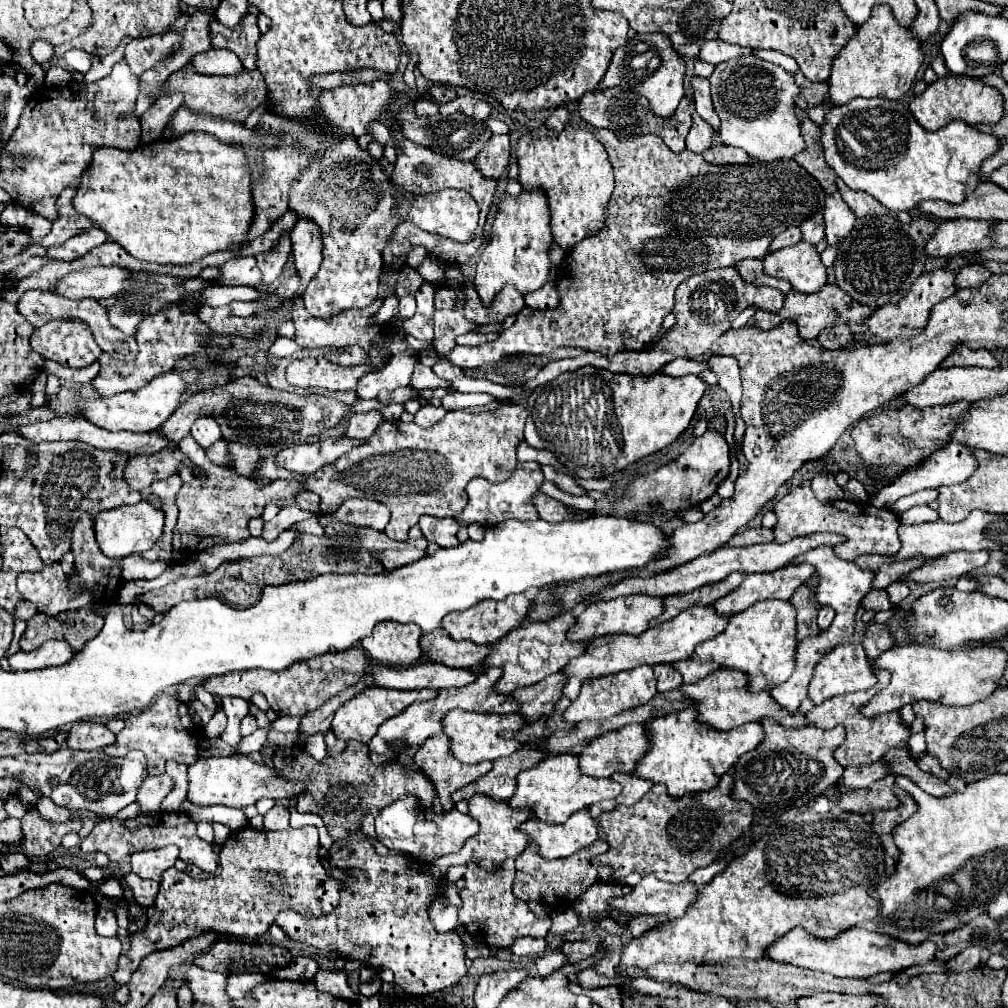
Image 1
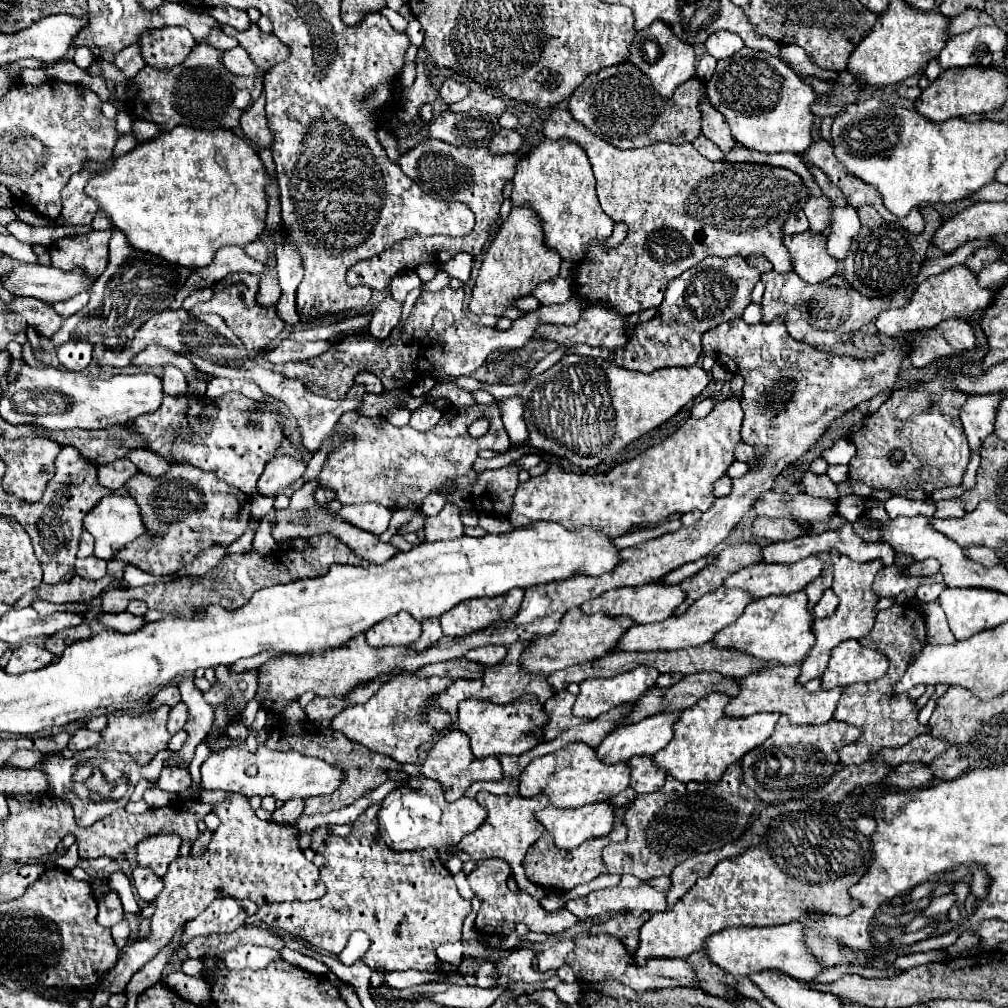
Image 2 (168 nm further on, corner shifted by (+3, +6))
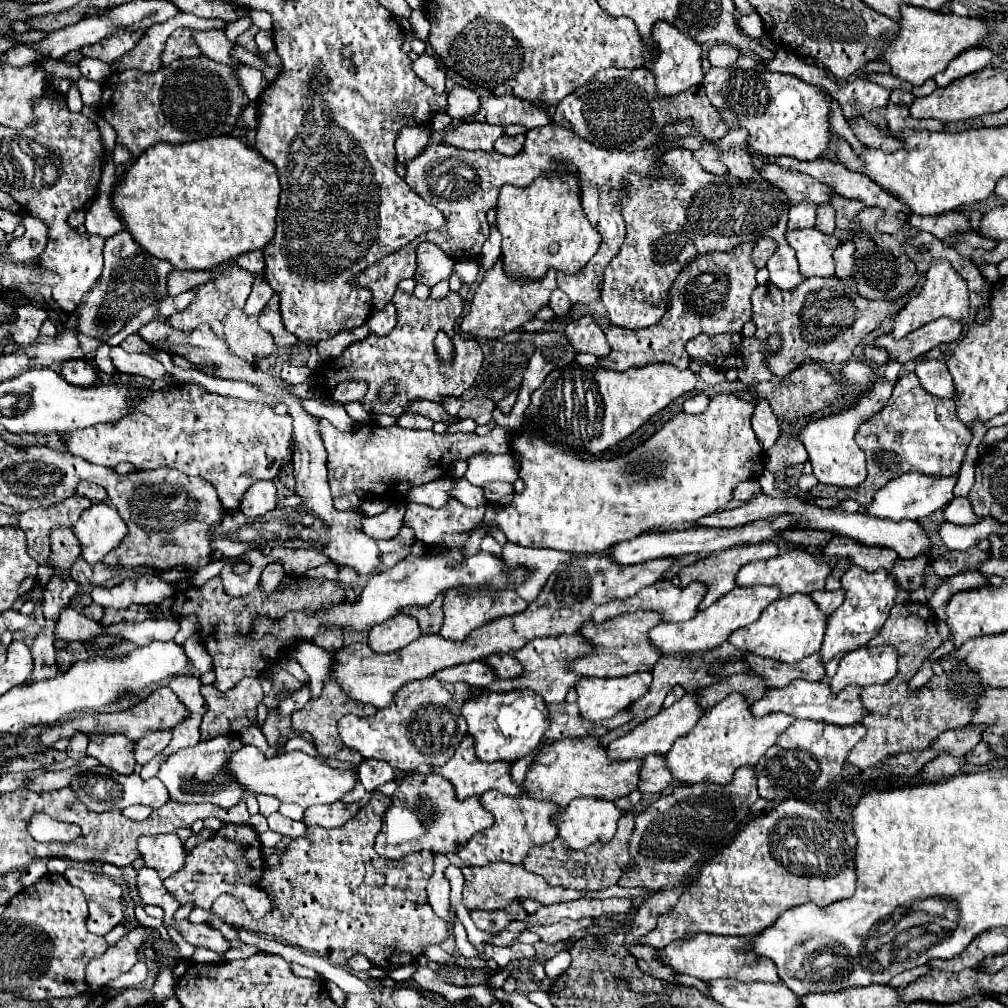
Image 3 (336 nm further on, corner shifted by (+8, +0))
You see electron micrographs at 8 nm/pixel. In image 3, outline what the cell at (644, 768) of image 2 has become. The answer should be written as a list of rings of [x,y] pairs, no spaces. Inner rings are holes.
[[[648,755],[644,759],[644,767],[640,773],[638,789],[642,793],[660,793],[674,781],[672,773],[668,773],[668,765],[664,765],[664,755]]]

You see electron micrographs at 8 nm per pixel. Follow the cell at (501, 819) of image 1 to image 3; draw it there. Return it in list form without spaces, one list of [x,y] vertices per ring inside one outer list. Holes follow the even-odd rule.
[[[488,791],[480,797],[482,805],[494,815],[494,825],[490,829],[484,829],[476,833],[464,849],[458,851],[458,857],[466,865],[490,865],[490,863],[514,863],[520,865],[526,853],[536,845],[546,845],[558,837],[556,823],[552,817],[560,813],[560,807],[552,801],[540,801],[532,797],[508,797],[496,791]]]

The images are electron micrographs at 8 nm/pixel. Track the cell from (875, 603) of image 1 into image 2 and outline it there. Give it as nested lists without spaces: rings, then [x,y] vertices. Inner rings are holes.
[[[897,565],[885,567],[877,573],[877,579],[873,583],[873,591],[877,591],[879,597],[891,597],[895,599],[905,589],[915,589],[919,585],[919,577],[903,577],[899,573]]]

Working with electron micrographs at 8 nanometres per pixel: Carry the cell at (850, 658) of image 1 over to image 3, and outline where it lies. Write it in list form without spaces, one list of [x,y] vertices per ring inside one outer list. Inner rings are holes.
[[[892,645],[860,647],[846,653],[838,665],[838,673],[830,679],[832,691],[842,691],[848,685],[888,683],[898,673],[898,653]]]

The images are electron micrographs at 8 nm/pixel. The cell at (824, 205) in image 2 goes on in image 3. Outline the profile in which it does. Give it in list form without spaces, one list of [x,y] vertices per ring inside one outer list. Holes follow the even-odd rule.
[[[830,203],[820,205],[818,207],[818,221],[816,221],[816,229],[820,229],[822,233],[832,235],[836,229],[836,217],[834,217],[834,209]]]

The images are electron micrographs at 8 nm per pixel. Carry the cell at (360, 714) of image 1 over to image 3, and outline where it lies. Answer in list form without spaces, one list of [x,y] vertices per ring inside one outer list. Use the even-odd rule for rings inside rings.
[[[428,677],[424,681],[412,681],[412,683],[404,685],[404,689],[400,689],[400,693],[396,693],[392,705],[380,709],[370,719],[368,717],[356,717],[356,715],[344,715],[338,721],[338,731],[340,731],[340,737],[342,737],[346,747],[360,751],[362,757],[366,757],[366,759],[382,759],[392,769],[416,771],[420,765],[436,767],[436,765],[444,765],[446,761],[452,759],[452,753],[456,751],[456,745],[460,745],[460,741],[468,733],[466,721],[460,713],[462,705],[468,699],[470,699],[470,685],[444,683],[444,681],[438,681],[436,677]]]

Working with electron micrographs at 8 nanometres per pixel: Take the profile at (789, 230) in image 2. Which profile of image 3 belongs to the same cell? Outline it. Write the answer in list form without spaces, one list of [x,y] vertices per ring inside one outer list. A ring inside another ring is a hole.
[[[806,201],[790,207],[790,217],[788,217],[788,229],[804,229],[804,227],[814,227],[816,223],[816,205]]]

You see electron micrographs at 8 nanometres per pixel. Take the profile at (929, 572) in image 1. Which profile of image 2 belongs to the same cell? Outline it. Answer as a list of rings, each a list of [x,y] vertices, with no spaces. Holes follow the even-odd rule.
[[[969,547],[965,549],[965,557],[969,561],[975,561],[975,563],[981,563],[985,567],[995,567],[999,563],[999,557],[995,555],[993,549],[989,547]]]

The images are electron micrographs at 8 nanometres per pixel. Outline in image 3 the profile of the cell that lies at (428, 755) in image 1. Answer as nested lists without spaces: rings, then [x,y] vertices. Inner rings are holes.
[[[466,735],[460,743],[460,747],[456,749],[456,755],[442,767],[434,767],[432,769],[434,773],[440,773],[444,775],[446,779],[452,781],[452,785],[456,787],[456,795],[458,799],[466,799],[466,797],[472,797],[472,795],[482,795],[484,791],[490,791],[490,789],[496,789],[504,795],[512,795],[512,797],[518,797],[518,795],[524,795],[524,785],[518,785],[514,779],[512,779],[512,771],[510,771],[510,765],[504,765],[504,763],[484,763],[476,757],[474,753],[474,741],[470,735]]]

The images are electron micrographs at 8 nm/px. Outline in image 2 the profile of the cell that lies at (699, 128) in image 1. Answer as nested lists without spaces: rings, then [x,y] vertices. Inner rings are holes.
[[[699,135],[697,139],[693,139],[693,147],[695,147],[703,157],[707,157],[707,159],[711,159],[711,161],[723,161],[721,149],[717,149],[717,145],[711,143],[705,135]]]

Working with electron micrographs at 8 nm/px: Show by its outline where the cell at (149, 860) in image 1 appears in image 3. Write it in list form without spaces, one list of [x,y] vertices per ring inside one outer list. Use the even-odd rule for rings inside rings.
[[[176,833],[170,835],[154,835],[154,837],[140,837],[138,849],[142,859],[148,867],[156,869],[160,877],[170,877],[184,867],[188,849],[178,839]]]

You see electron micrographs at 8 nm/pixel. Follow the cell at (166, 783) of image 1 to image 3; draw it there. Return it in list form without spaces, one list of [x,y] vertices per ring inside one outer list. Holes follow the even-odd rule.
[[[220,735],[210,741],[202,741],[194,747],[186,747],[172,753],[162,763],[156,777],[166,785],[170,799],[178,803],[214,803],[222,809],[228,809],[242,801],[244,787],[236,785],[236,781],[232,781],[228,773],[224,773],[224,765],[228,765],[228,757],[242,747],[244,743],[238,737],[230,737],[230,735]]]

